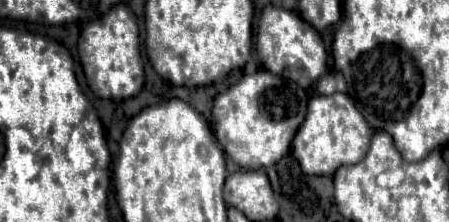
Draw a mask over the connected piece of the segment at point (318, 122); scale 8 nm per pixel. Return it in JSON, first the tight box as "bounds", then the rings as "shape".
{"bounds":[292,92,372,176],"shape":[[[334,92],[330,96],[314,96],[308,102],[308,114],[296,138],[292,140],[292,154],[308,176],[332,176],[340,166],[356,164],[368,152],[372,130],[358,112],[348,94]]]}

